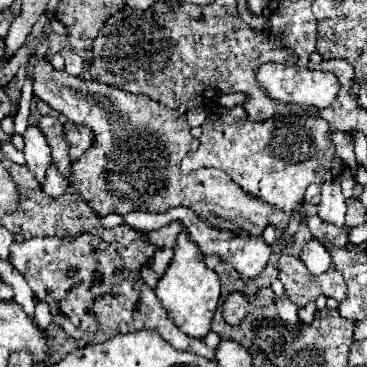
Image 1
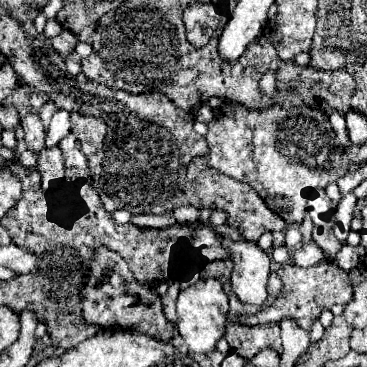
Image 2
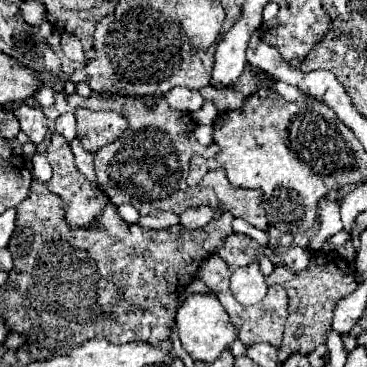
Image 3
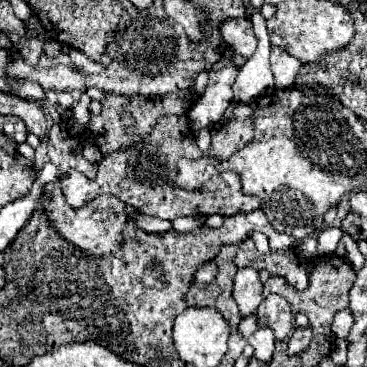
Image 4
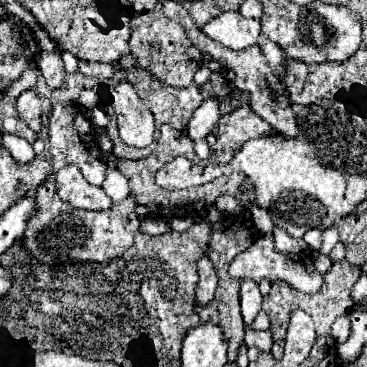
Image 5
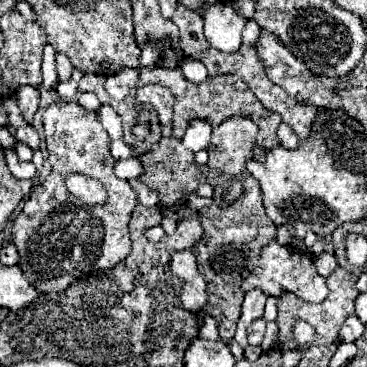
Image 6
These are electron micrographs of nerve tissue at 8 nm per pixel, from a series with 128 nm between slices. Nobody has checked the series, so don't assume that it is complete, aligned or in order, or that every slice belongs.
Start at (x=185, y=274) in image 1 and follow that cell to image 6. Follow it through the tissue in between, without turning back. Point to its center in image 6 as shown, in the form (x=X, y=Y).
(x=209, y=364)

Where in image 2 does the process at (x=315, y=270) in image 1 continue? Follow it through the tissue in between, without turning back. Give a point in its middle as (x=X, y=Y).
(x=310, y=254)

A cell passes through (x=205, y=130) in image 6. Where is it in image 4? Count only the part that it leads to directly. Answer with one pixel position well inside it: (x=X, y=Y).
(x=218, y=97)

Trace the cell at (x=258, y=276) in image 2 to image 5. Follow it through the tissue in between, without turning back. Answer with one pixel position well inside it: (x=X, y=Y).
(x=252, y=300)

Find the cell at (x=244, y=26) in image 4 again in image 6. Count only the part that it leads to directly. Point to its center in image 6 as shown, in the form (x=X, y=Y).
(x=223, y=26)

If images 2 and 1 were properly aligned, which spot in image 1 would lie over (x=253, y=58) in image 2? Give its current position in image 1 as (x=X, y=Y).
(x=253, y=58)

